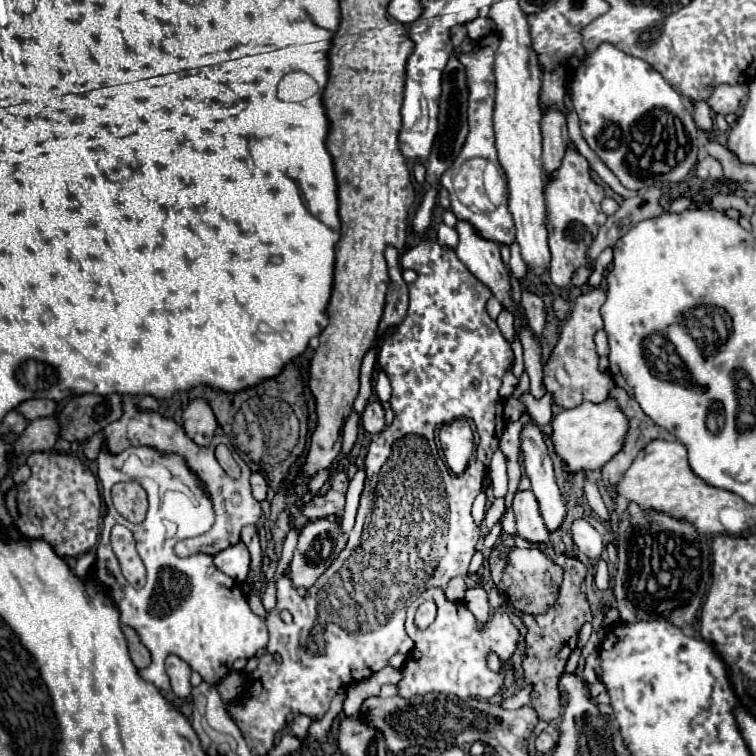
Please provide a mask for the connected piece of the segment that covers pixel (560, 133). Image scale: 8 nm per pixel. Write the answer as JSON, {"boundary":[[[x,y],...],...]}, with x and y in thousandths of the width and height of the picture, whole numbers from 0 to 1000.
{"boundary":[[[718,148],[716,177],[718,177],[718,222],[726,230],[739,220],[739,212],[753,190],[750,153],[742,153],[742,148]]]}

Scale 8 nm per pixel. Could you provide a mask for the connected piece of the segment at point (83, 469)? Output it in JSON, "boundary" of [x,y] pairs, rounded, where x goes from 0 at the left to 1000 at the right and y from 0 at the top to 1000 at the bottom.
{"boundary":[[[73,595],[41,598],[36,614],[41,632],[7,653],[7,667],[22,701],[38,712],[60,712],[78,735],[102,735],[126,725],[134,685],[134,653],[126,627],[99,601]]]}

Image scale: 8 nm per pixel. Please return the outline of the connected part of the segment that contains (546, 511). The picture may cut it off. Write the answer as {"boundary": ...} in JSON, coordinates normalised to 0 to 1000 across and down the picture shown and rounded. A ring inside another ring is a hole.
{"boundary":[[[697,561],[689,569],[689,598],[694,601],[694,624],[702,632],[702,648],[710,656],[721,696],[726,704],[731,704],[745,693],[750,672],[734,640],[731,611],[718,585],[718,574],[708,561]]]}

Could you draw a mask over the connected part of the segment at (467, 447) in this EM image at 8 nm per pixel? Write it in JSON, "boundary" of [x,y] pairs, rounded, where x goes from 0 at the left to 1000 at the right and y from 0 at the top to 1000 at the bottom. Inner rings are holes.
{"boundary":[[[604,553],[586,561],[581,569],[581,582],[589,598],[589,608],[602,627],[610,627],[626,601],[626,569],[615,553]]]}

